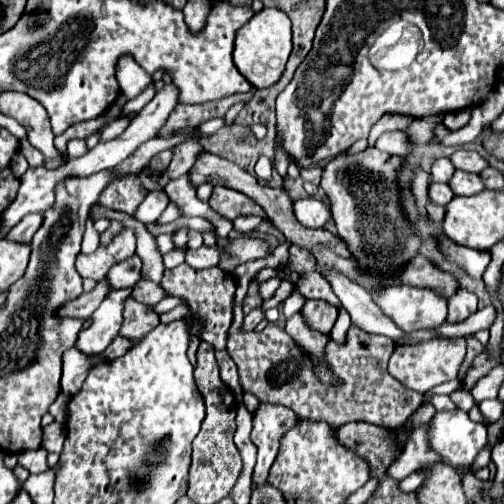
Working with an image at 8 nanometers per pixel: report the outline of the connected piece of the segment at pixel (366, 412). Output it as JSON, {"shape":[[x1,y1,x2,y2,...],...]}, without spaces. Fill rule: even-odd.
{"shape":[[288,241,278,245,272,254,264,259,247,261,233,271,235,279,235,301,233,301,233,323,229,329,227,351,231,359,239,367,239,377,243,391,257,395,263,403,277,403,285,405,295,411,297,417,307,417,311,421,327,421,331,425,343,425,349,421,367,421,385,429,401,427,409,415,421,405,423,395,407,389,387,371,387,361,395,349,395,341,389,337,371,335,357,325,351,325,345,337,345,343,339,345,329,339,325,347,325,363,329,371,337,377,335,385,325,385,317,379,313,367,313,359,303,353,303,349,277,325,269,323,261,333,257,331,243,331,243,299,247,295,249,281,259,273,263,267,280,268,286,265,289,257],[365,355,369,359,367,365,359,363,359,357]]}

